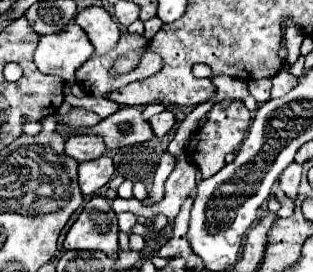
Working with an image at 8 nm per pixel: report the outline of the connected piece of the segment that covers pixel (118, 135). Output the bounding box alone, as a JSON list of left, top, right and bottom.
[57,106,153,148]

